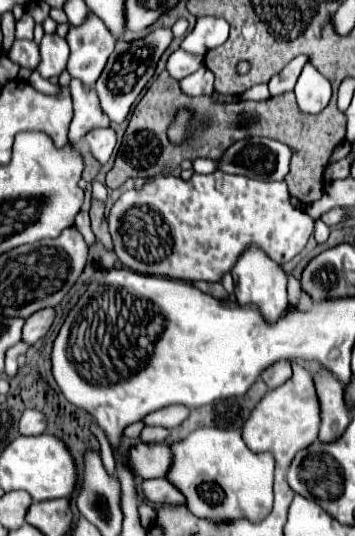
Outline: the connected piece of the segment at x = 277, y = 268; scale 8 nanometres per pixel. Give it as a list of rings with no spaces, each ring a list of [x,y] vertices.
[[[248,246],[238,262],[232,268],[234,278],[234,296],[238,304],[256,304],[270,322],[276,322],[280,314],[288,308],[288,294],[286,294],[286,274],[280,264],[274,264],[270,256],[266,256],[264,250],[258,250],[258,246]]]

